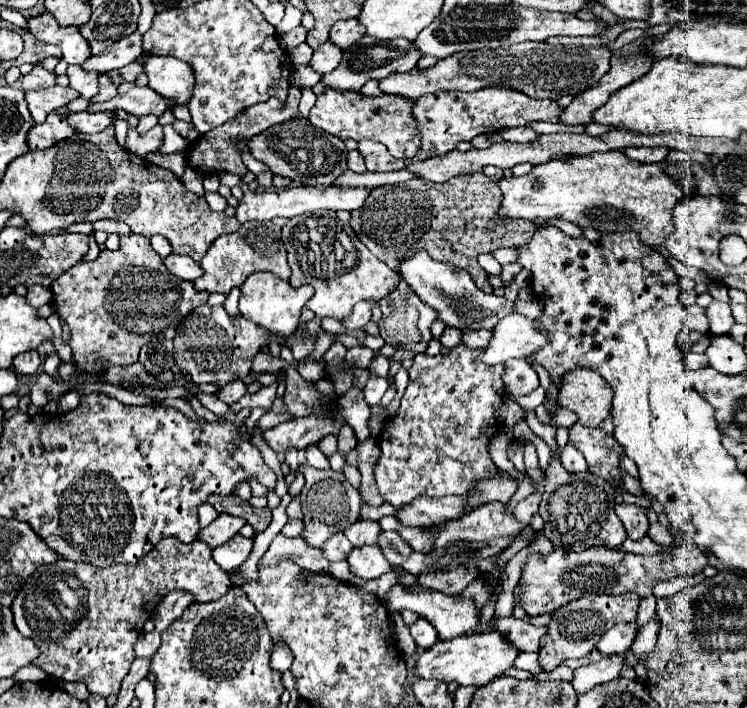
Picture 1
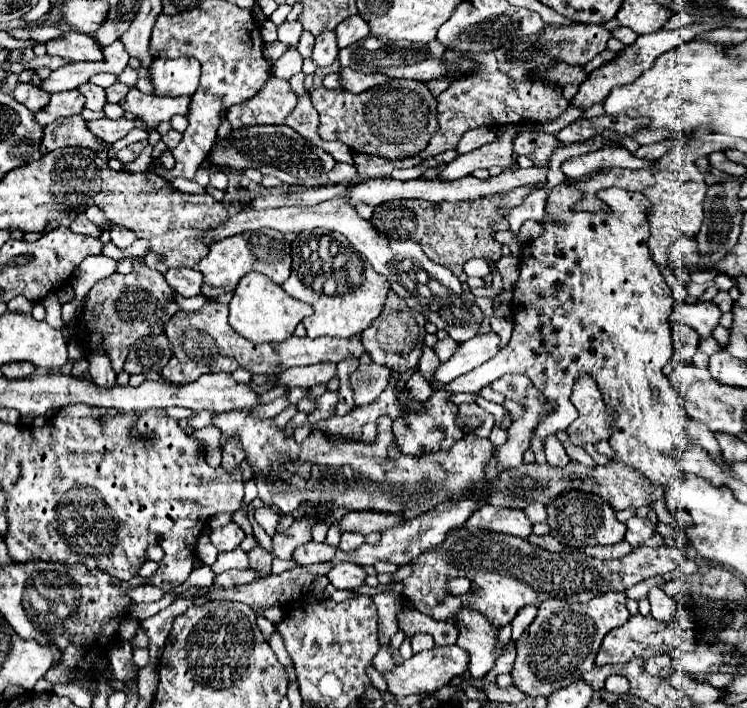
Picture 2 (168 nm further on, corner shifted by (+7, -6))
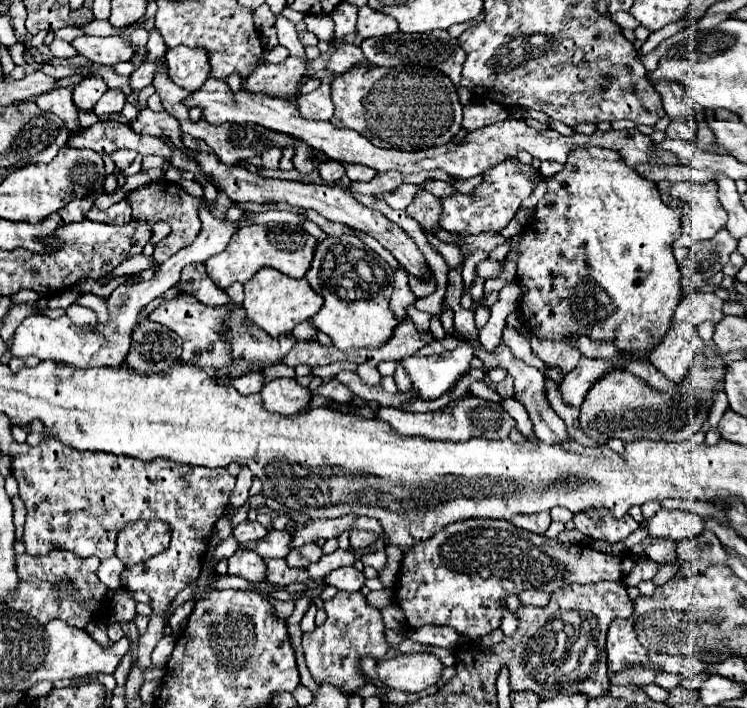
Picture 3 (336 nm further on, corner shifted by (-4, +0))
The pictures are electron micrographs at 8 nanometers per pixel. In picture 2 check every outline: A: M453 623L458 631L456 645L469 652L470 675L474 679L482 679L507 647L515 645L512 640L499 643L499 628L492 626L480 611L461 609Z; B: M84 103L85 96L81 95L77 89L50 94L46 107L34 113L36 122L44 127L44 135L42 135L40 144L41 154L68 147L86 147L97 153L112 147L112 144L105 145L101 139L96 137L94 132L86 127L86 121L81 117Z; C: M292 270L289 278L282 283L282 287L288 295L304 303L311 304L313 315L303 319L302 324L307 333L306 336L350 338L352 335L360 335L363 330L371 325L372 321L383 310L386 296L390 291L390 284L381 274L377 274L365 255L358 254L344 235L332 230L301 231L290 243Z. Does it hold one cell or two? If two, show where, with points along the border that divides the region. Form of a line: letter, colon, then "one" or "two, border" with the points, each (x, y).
A: one
B: two, border (80, 114), (75, 113), (67, 117), (58, 118), (44, 127)
C: one

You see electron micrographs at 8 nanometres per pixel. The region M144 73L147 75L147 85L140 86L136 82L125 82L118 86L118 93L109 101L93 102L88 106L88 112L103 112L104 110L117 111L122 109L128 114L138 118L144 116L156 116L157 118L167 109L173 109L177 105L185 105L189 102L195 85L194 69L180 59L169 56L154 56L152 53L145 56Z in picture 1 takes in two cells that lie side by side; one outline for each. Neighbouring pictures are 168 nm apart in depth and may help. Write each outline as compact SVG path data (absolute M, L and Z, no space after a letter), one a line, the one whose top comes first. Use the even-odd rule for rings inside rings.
M145 56L144 73L147 85L162 97L174 100L177 105L189 102L195 85L194 69L180 59L169 56Z
M125 82L118 86L118 93L109 101L93 102L88 106L88 112L117 111L122 109L138 118L156 116L157 118L167 109L176 106L174 100L162 97L150 86L140 86L136 82Z

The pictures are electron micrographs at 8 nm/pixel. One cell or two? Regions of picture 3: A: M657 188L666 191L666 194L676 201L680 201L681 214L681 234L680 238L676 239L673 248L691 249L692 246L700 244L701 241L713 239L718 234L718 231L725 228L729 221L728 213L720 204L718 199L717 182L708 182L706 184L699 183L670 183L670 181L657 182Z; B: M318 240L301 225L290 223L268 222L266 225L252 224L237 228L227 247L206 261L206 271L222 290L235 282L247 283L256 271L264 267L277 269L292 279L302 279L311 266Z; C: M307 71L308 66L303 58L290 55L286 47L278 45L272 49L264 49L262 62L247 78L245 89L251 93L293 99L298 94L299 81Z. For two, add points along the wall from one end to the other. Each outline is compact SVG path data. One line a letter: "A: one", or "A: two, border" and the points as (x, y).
A: one
B: one
C: two, border (289, 54), (282, 62), (262, 62)

